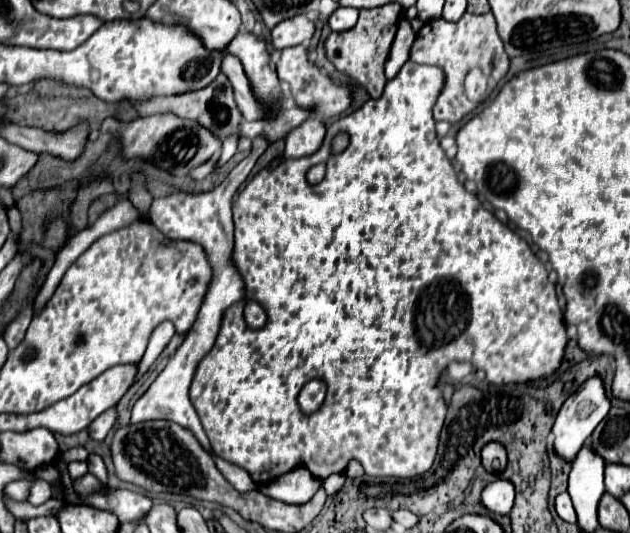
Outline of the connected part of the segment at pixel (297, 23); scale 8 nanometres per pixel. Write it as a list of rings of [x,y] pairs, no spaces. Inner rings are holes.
[[[295,16],[283,20],[271,30],[271,44],[275,50],[307,44],[315,32],[315,24],[309,16]]]

